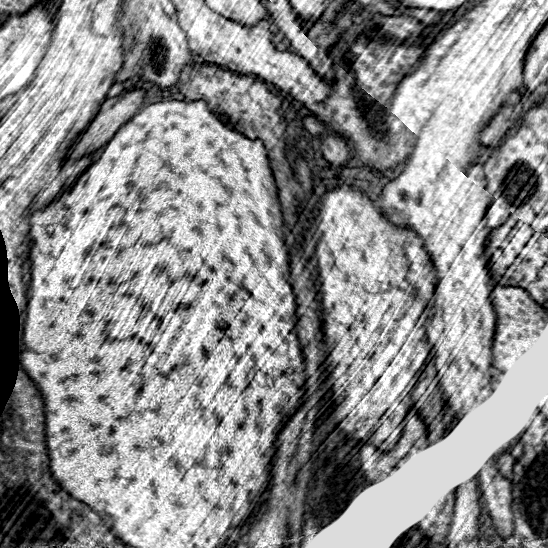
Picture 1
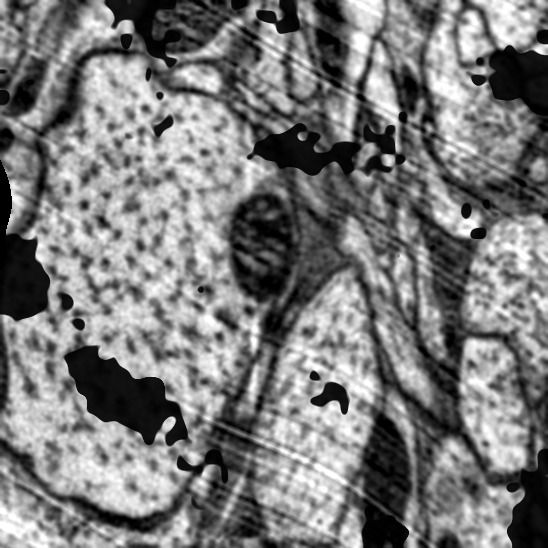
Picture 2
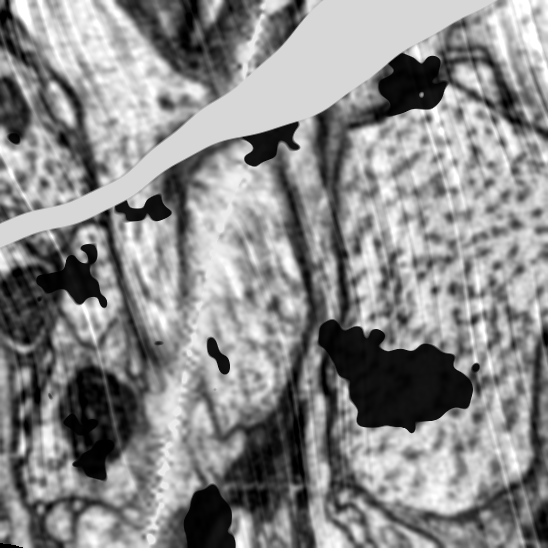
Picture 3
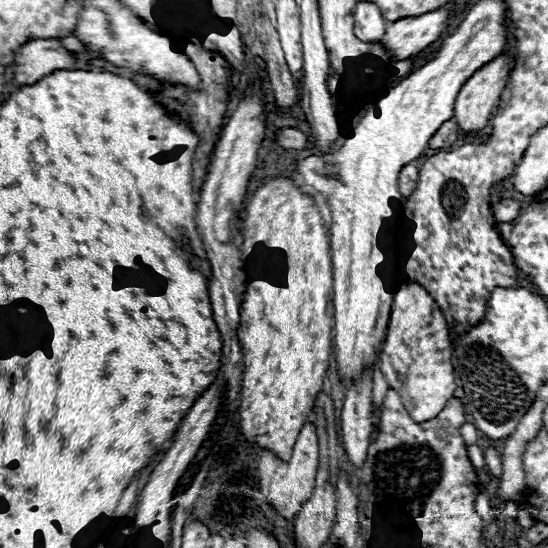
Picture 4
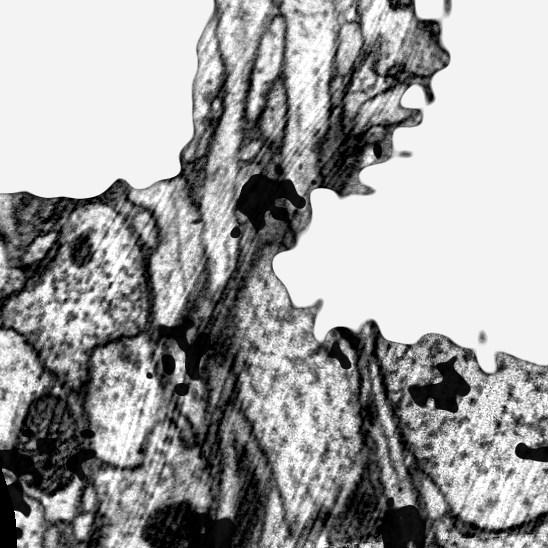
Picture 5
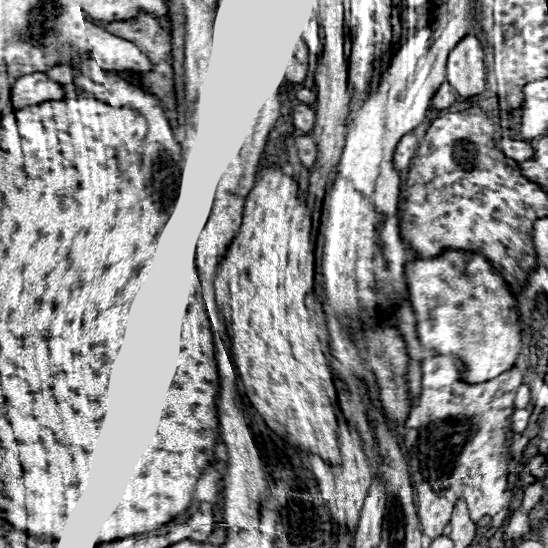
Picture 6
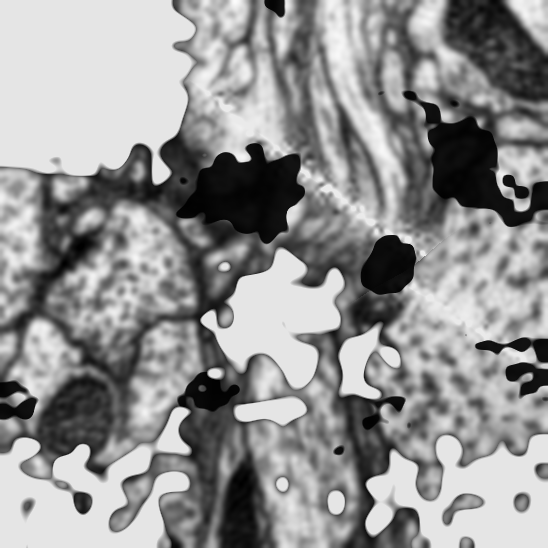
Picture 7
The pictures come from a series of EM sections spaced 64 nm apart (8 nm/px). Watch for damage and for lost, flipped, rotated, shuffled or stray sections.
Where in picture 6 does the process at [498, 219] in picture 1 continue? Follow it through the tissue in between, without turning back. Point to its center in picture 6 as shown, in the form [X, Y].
[404, 154]

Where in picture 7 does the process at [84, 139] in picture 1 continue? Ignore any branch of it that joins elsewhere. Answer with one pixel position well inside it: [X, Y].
[519, 127]

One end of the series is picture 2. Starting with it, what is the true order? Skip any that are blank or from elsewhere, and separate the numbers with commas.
2, 7, 5, 6, 4, 3, 1

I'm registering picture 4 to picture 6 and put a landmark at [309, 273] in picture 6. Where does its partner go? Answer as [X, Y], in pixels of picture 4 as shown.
[322, 296]

